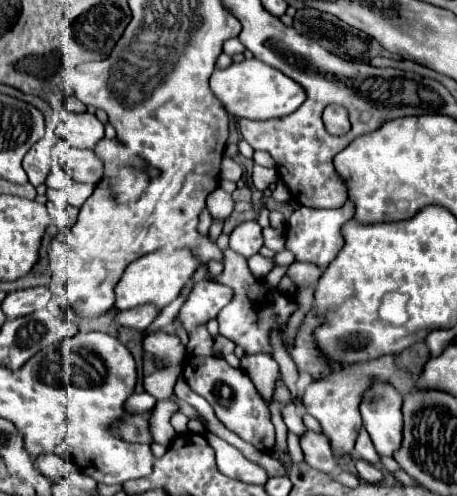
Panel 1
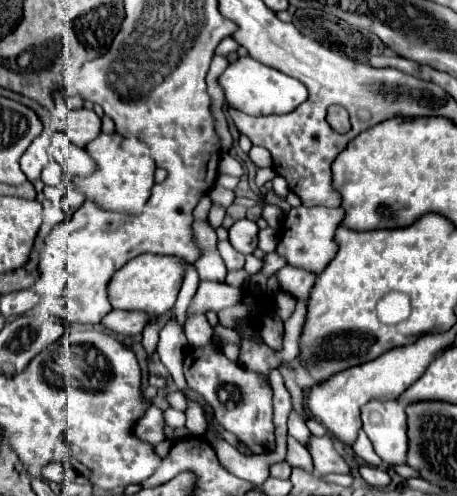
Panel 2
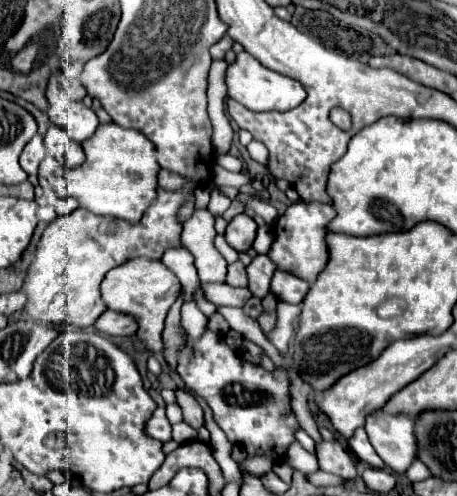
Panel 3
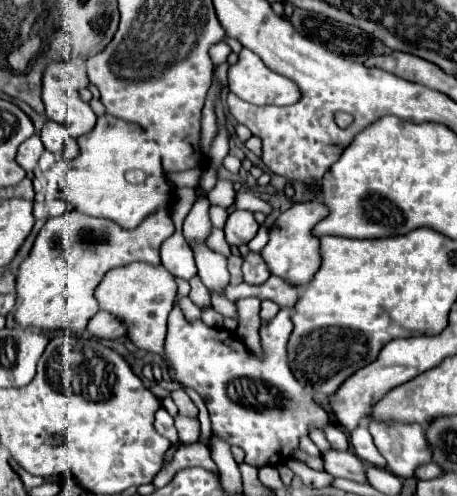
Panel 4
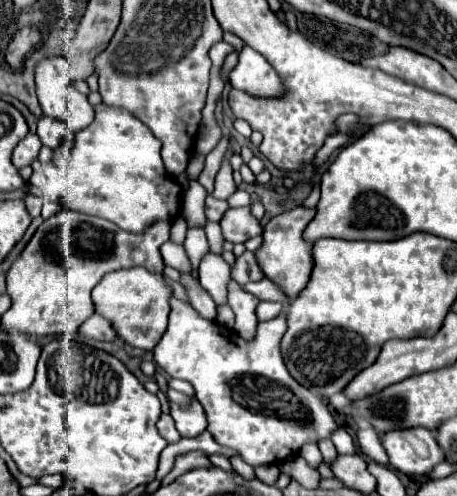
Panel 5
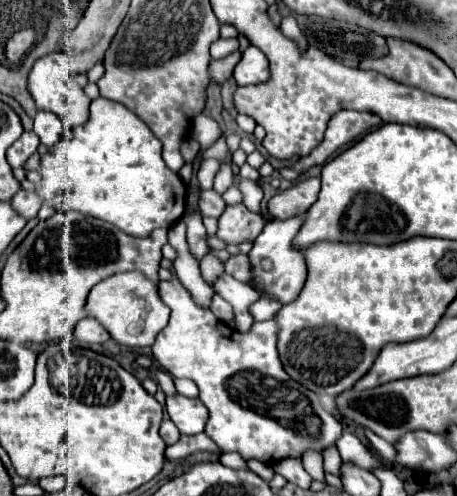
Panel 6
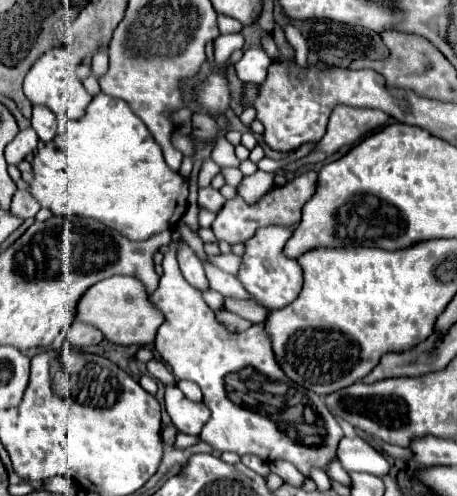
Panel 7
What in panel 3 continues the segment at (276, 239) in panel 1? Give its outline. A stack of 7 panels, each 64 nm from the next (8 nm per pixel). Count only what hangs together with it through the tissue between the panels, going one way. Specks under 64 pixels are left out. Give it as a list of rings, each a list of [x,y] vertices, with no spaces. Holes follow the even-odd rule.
[[[260,226],[260,228],[258,228],[258,234],[256,234],[256,240],[254,240],[254,244],[252,244],[252,248],[254,248],[258,254],[266,254],[268,248],[270,248],[270,244],[272,244],[272,236],[274,236],[272,226]]]

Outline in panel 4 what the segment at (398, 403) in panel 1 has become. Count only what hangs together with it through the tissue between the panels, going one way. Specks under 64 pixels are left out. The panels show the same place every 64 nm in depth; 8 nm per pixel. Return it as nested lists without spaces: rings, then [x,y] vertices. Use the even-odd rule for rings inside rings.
[[[370,422],[376,448],[384,454],[388,468],[400,478],[412,478],[422,464],[434,462],[432,448],[420,424],[376,424]]]

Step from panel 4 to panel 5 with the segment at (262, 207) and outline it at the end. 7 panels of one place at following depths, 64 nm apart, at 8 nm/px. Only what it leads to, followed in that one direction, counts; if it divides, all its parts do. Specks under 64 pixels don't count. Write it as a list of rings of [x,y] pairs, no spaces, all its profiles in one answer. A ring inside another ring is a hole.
[[[238,188],[230,198],[228,198],[230,206],[248,206],[250,204],[250,194],[242,188]]]

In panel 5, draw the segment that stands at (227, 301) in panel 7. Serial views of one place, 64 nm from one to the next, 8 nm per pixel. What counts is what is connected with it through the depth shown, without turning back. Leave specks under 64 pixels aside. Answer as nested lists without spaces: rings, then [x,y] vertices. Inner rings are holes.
[[[260,302],[256,308],[256,316],[258,320],[270,320],[276,318],[282,312],[282,304],[280,302]]]

